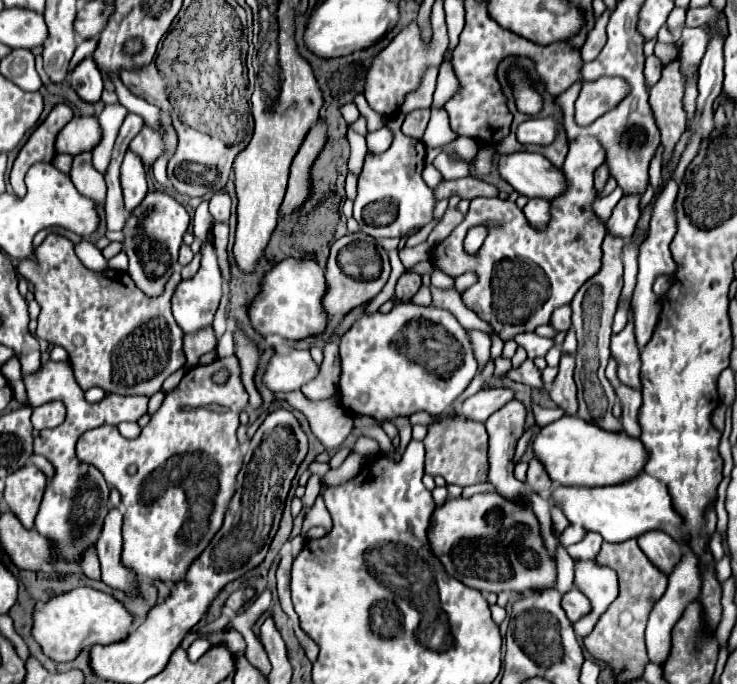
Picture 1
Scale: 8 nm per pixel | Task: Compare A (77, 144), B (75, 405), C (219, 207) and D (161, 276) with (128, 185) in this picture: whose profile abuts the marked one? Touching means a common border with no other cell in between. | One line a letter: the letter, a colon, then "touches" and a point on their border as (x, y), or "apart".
A: apart
B: apart
C: apart
D: touches (139, 203)

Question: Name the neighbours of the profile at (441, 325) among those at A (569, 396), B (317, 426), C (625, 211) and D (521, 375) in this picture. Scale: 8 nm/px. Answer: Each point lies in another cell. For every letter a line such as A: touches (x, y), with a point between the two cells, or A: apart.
A: apart
B: touches (345, 408)
C: apart
D: apart

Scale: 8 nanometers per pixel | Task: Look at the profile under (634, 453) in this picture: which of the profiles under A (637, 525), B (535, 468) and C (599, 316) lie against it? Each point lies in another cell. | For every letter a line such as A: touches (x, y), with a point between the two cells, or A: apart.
A: touches (599, 486)
B: touches (545, 470)
C: touches (598, 426)

